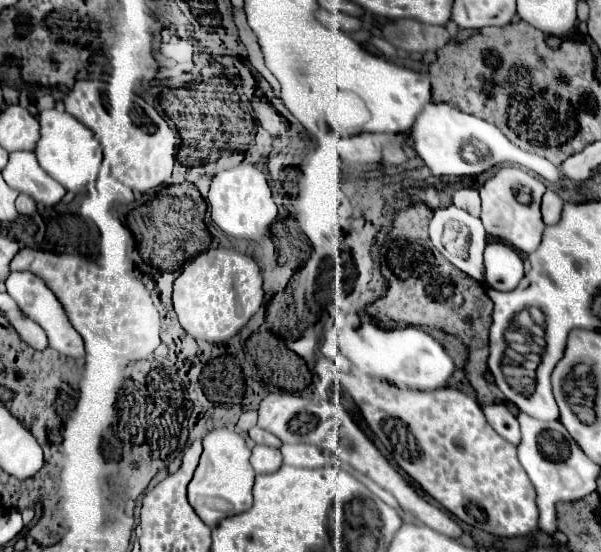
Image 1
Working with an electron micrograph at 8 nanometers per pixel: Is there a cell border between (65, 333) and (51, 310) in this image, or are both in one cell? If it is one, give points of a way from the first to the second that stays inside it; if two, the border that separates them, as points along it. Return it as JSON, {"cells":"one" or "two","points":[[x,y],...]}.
{"cells":"one","points":[[56,322]]}

